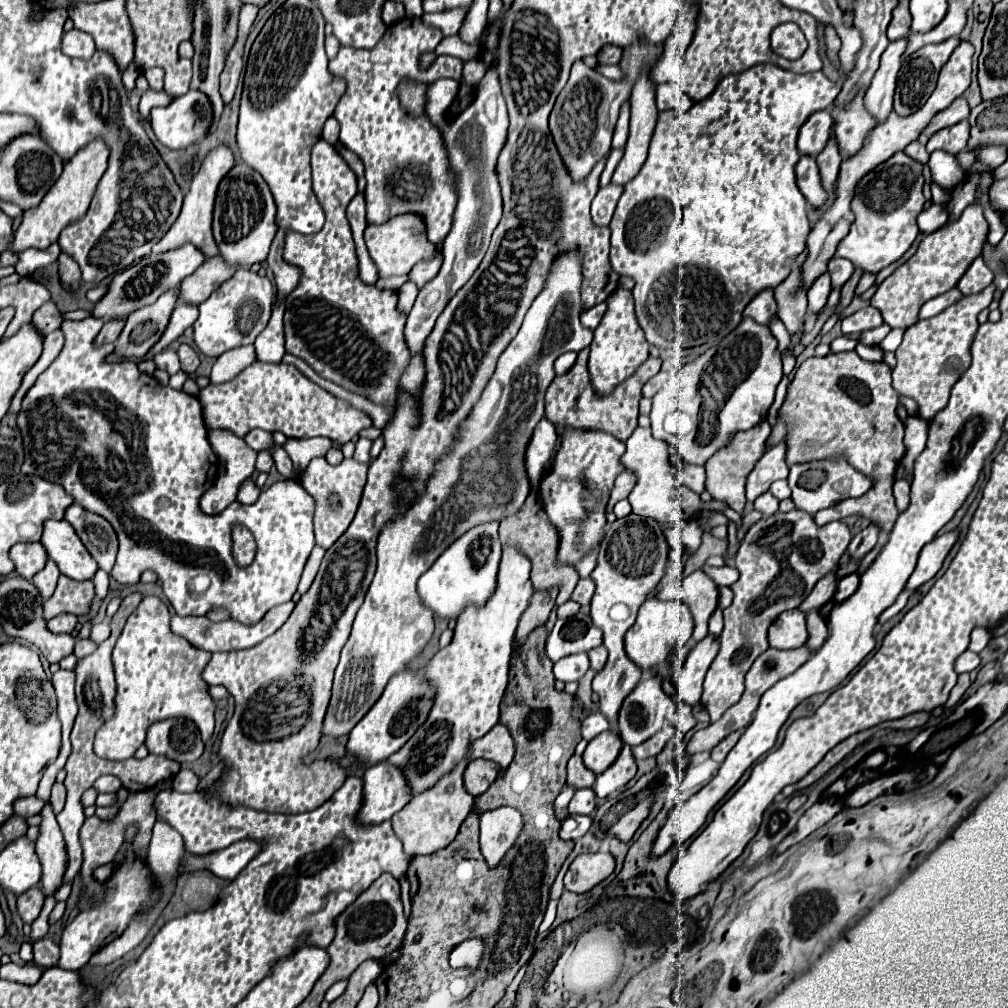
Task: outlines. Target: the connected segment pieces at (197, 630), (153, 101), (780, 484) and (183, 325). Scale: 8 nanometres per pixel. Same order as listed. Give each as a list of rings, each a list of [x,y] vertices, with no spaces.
[[[290,601],[277,608],[271,608],[265,618],[253,626],[245,626],[245,624],[237,624],[233,620],[225,620],[225,622],[211,622],[207,616],[173,616],[171,618],[171,628],[175,634],[187,638],[191,644],[197,644],[197,648],[205,648],[209,652],[219,652],[219,650],[243,650],[243,648],[253,648],[257,646],[259,642],[263,642],[267,636],[275,634],[283,624],[285,620],[289,618],[289,614],[293,612],[295,603]]]
[[[147,90],[143,96],[141,96],[141,102],[139,102],[139,112],[143,118],[149,118],[149,110],[153,106],[165,106],[171,102],[171,96],[167,96],[165,92],[155,92],[155,90]]]
[[[775,480],[769,488],[769,492],[777,498],[777,500],[783,500],[783,498],[789,498],[791,492],[789,492],[789,486],[787,486],[787,480]]]
[[[177,302],[177,306],[175,306],[175,310],[173,310],[173,314],[171,314],[171,320],[169,320],[169,324],[167,324],[163,336],[161,336],[159,342],[147,352],[145,360],[153,358],[153,356],[159,354],[161,350],[165,350],[173,340],[177,340],[189,326],[193,326],[193,322],[197,320],[197,316],[199,316],[199,312],[197,312],[195,306]]]

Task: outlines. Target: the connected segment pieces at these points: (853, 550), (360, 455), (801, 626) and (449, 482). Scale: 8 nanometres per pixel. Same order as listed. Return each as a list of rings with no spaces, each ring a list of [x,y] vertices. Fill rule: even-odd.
[[[871,524],[865,530],[861,530],[857,536],[853,536],[853,540],[849,542],[849,548],[847,548],[849,558],[853,556],[855,560],[861,560],[877,544],[877,534],[879,534],[879,528],[875,524]]]
[[[359,438],[357,440],[357,448],[355,448],[355,454],[353,454],[353,458],[357,460],[357,462],[363,462],[363,464],[369,464],[369,460],[371,460],[371,446],[373,446],[373,442],[371,440],[367,440],[367,438]]]
[[[789,610],[777,616],[769,628],[769,646],[779,650],[799,648],[807,640],[805,614],[801,610]]]
[[[569,248],[555,256],[551,270],[547,274],[543,290],[533,300],[523,326],[519,334],[513,338],[513,342],[507,346],[507,350],[501,354],[497,362],[497,370],[493,378],[489,380],[479,404],[475,404],[469,418],[463,422],[459,440],[451,448],[451,452],[439,460],[437,472],[431,476],[431,482],[427,484],[425,494],[405,512],[403,518],[393,520],[385,526],[385,530],[379,534],[379,548],[377,548],[377,572],[375,578],[367,590],[365,602],[361,610],[355,616],[351,636],[341,652],[341,662],[335,670],[335,682],[333,682],[333,696],[323,720],[323,736],[339,738],[347,736],[353,726],[371,710],[371,706],[381,698],[387,682],[393,674],[405,672],[407,664],[413,662],[427,642],[433,636],[433,614],[425,612],[421,608],[421,600],[417,600],[417,580],[445,548],[449,548],[459,536],[475,528],[477,524],[485,522],[501,522],[507,516],[513,516],[521,510],[521,506],[527,500],[529,494],[529,480],[523,464],[525,444],[529,442],[529,436],[537,424],[537,420],[543,416],[543,398],[545,390],[555,378],[553,362],[563,352],[579,352],[591,344],[593,332],[583,328],[579,322],[581,314],[581,282],[583,282],[583,258],[581,248]]]

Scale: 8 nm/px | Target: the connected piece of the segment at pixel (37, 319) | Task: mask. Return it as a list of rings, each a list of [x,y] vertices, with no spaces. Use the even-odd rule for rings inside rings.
[[[53,300],[41,306],[33,315],[32,323],[42,336],[59,329],[64,318]]]

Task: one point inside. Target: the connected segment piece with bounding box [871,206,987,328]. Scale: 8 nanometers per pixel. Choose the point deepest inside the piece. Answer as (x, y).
(941, 259)

